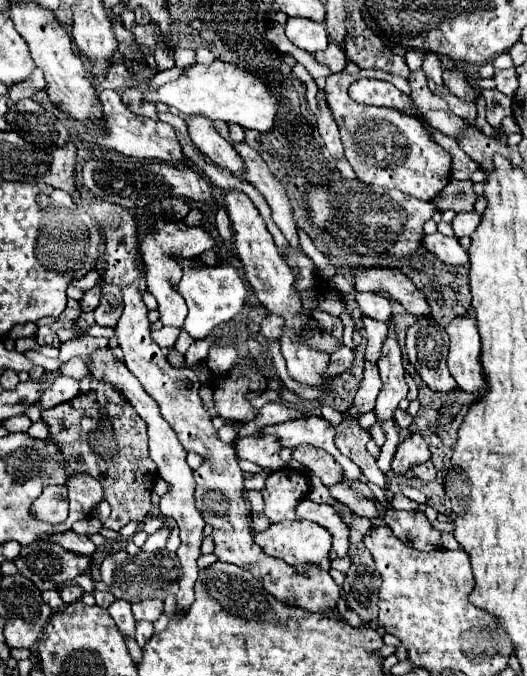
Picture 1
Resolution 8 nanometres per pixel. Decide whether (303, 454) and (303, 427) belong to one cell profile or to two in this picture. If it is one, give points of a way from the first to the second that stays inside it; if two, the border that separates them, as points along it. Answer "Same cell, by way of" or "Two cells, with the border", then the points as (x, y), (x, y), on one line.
Two cells, with the border (294, 447), (307, 444), (325, 450), (336, 459), (338, 464), (342, 465), (345, 481)

